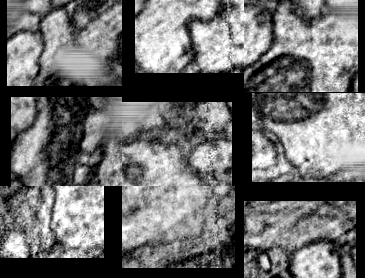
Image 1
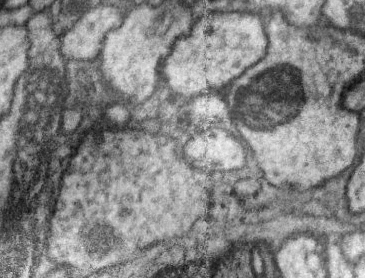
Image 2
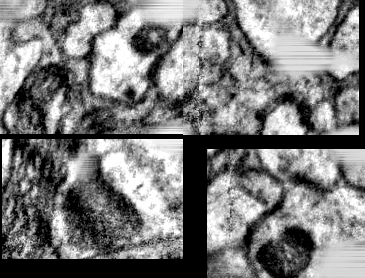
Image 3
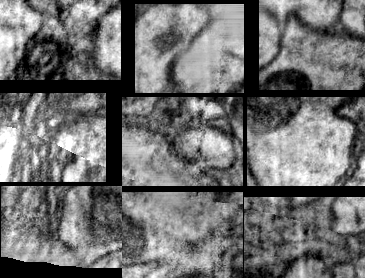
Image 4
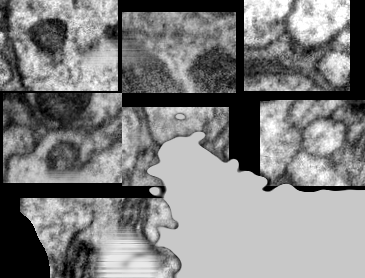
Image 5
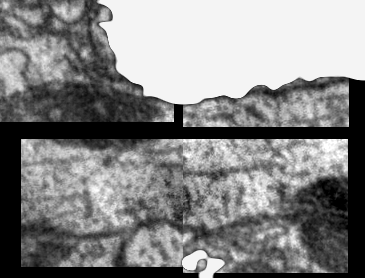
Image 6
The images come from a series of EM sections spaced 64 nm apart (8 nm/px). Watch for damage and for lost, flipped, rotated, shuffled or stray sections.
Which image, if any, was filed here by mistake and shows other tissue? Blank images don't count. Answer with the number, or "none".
6

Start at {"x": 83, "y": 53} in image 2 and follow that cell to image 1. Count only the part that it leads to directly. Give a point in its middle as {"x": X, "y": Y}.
{"x": 100, "y": 40}

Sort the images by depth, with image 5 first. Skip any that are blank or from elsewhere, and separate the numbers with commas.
5, 3, 4, 2, 1

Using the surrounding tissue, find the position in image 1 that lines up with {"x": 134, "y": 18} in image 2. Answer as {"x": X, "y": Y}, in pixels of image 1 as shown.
{"x": 155, "y": 4}

